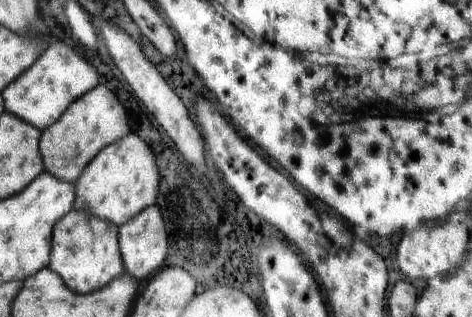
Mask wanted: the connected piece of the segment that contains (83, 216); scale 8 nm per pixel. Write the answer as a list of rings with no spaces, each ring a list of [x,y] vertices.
[[[73,208],[64,217],[64,222],[56,226],[56,254],[52,254],[52,266],[48,265],[47,268],[56,271],[56,274],[63,278],[63,282],[78,294],[85,295],[103,289],[112,280],[124,274],[123,257],[119,249],[119,226],[86,211],[76,211]]]

